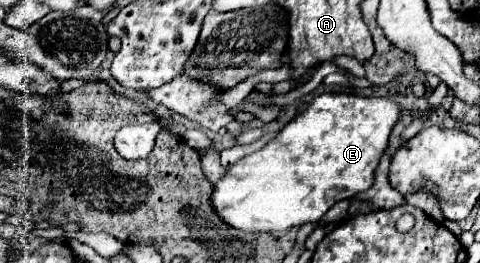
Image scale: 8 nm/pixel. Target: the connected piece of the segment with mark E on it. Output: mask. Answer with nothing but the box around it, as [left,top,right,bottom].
[211,92,401,232]

